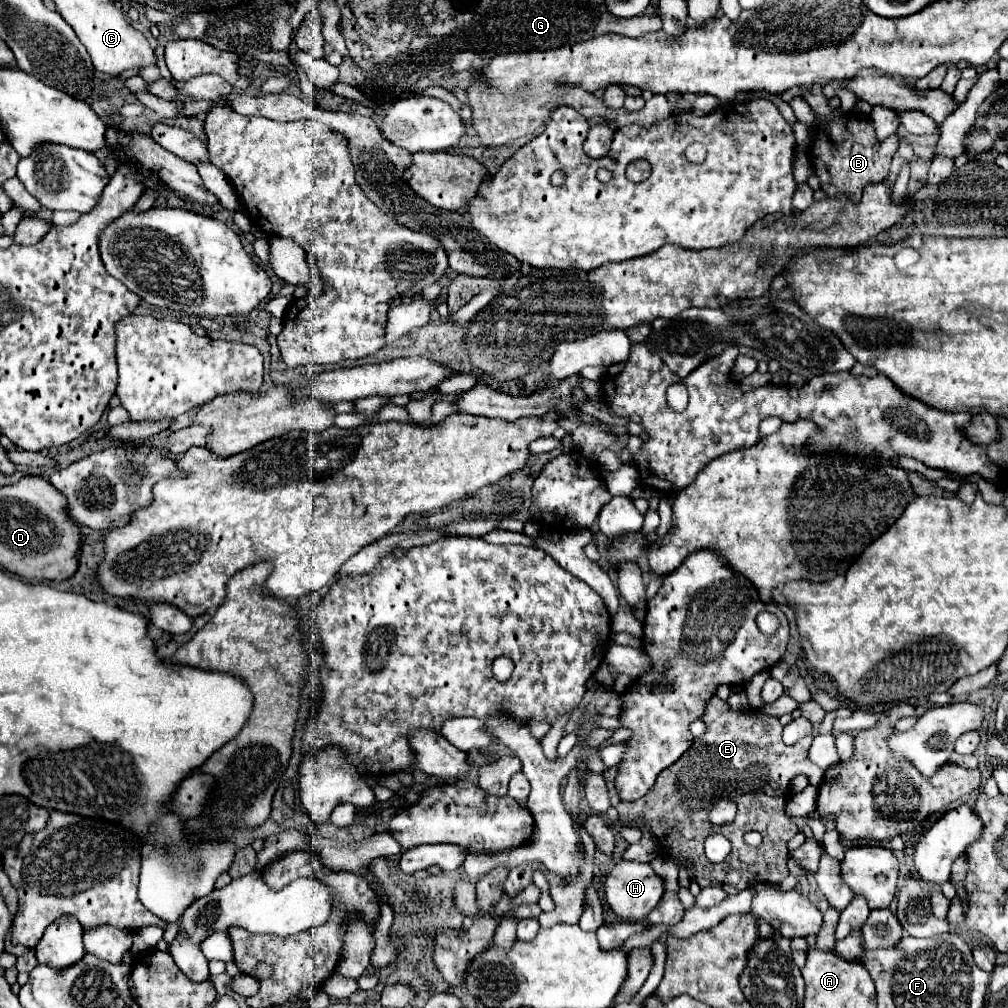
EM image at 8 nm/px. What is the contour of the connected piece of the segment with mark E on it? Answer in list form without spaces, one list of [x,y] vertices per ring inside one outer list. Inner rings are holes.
[[[717,696],[707,700],[701,720],[707,724],[707,732],[701,738],[695,738],[689,752],[657,776],[655,786],[641,800],[629,804],[629,812],[621,812],[619,808],[621,824],[631,826],[631,822],[641,816],[641,832],[647,832],[669,856],[677,858],[683,870],[687,870],[687,862],[691,862],[695,882],[701,888],[721,886],[725,892],[737,894],[745,888],[745,876],[765,876],[765,880],[781,884],[789,876],[787,844],[799,832],[793,818],[785,812],[791,780],[797,774],[807,774],[809,782],[817,784],[823,776],[823,772],[807,758],[813,738],[809,736],[787,746],[781,740],[783,726],[777,716],[753,708],[735,712]],[[721,798],[737,804],[737,816],[731,824],[715,826],[709,820],[709,812]],[[751,830],[763,836],[763,842],[757,848],[747,848],[749,844],[743,840]],[[713,832],[727,836],[733,846],[731,854],[721,864],[709,862],[703,852],[703,842]]]

